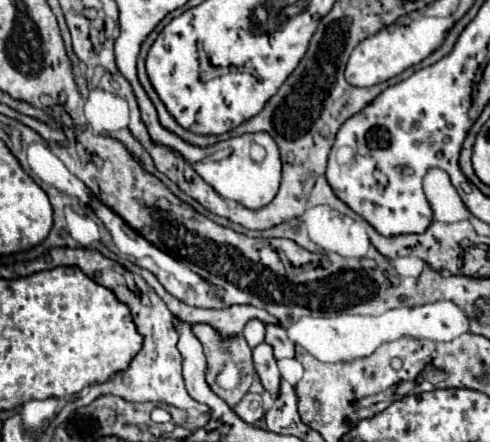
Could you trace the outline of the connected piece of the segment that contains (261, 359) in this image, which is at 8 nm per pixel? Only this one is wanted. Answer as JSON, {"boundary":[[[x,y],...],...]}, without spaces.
{"boundary":[[[260,343],[252,349],[252,361],[254,361],[254,369],[264,385],[264,389],[268,389],[272,393],[272,397],[278,397],[278,389],[280,389],[280,371],[276,367],[276,359],[272,353],[272,347],[268,343]]]}

